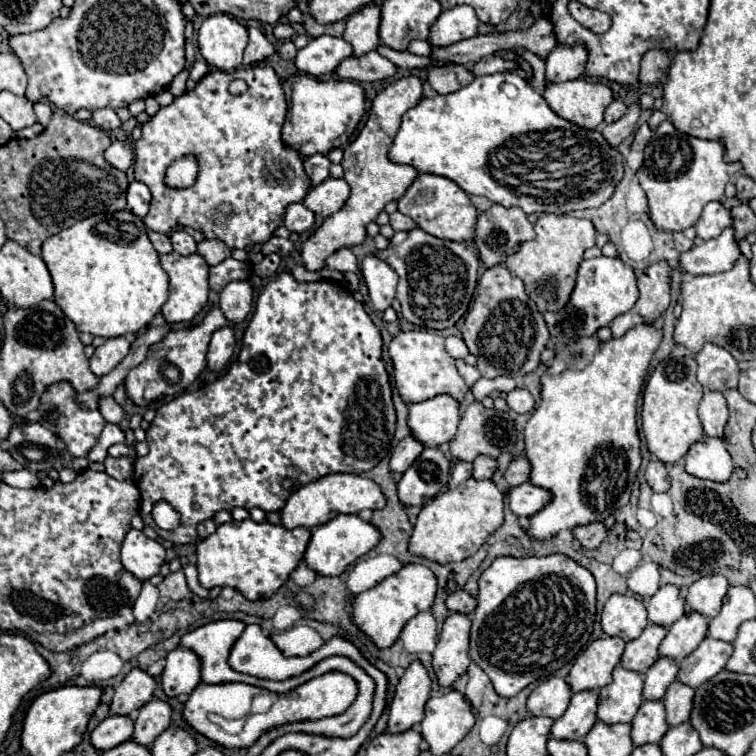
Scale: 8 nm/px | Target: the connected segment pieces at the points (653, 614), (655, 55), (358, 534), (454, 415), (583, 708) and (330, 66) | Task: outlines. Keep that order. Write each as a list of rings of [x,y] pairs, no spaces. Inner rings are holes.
[[[663,585],[649,601],[647,601],[649,621],[661,627],[673,625],[685,613],[685,601],[681,589],[675,585]]]
[[[649,49],[641,59],[641,83],[657,83],[669,67],[669,53],[665,49]]]
[[[339,515],[329,523],[319,525],[313,531],[305,551],[305,563],[313,571],[319,571],[319,575],[327,575],[327,577],[341,575],[349,565],[353,565],[359,557],[369,553],[377,543],[379,543],[379,529],[375,529],[375,525],[359,519],[357,515]]]
[[[439,395],[421,403],[409,405],[411,433],[425,445],[441,445],[455,437],[461,411],[459,401],[451,395]]]
[[[591,689],[573,693],[571,703],[563,717],[559,717],[551,727],[551,737],[555,739],[583,739],[589,729],[597,723],[595,705],[599,703],[599,695]]]
[[[321,35],[317,39],[311,39],[305,49],[297,51],[295,65],[309,75],[323,77],[333,75],[339,67],[339,61],[345,61],[347,57],[353,57],[351,43],[339,37]]]

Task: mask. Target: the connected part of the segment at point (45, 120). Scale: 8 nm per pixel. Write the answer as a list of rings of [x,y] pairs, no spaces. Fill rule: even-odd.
[[[35,103],[35,115],[37,115],[39,123],[41,123],[43,127],[47,127],[53,113],[51,113],[51,107],[49,107],[47,103]]]

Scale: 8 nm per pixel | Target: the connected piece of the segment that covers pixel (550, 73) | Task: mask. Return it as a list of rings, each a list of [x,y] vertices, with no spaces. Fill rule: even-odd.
[[[585,43],[575,45],[557,45],[547,57],[547,75],[545,81],[569,81],[585,75],[589,49]]]

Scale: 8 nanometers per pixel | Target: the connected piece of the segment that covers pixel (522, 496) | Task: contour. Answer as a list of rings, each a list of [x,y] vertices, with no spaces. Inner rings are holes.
[[[529,481],[513,487],[509,493],[509,507],[517,517],[529,517],[539,513],[543,505],[551,503],[551,491],[539,489],[539,485],[531,485]]]

